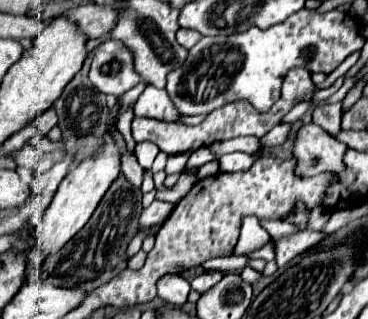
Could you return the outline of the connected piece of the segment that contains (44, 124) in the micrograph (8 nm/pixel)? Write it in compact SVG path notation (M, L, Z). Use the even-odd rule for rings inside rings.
M50 108L50 110L46 110L44 114L40 114L38 118L34 118L32 124L38 128L38 132L40 132L42 136L46 136L46 134L56 126L56 122L58 122L56 112L54 112L54 108Z

